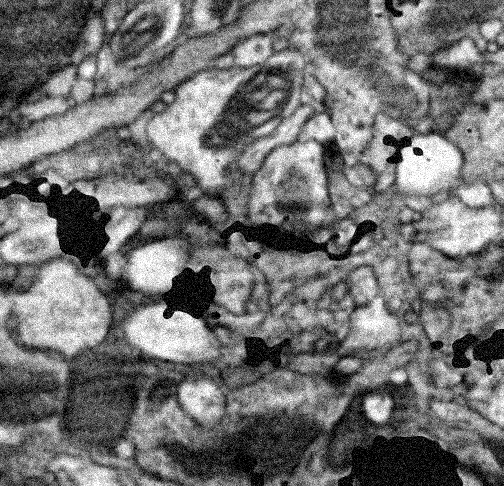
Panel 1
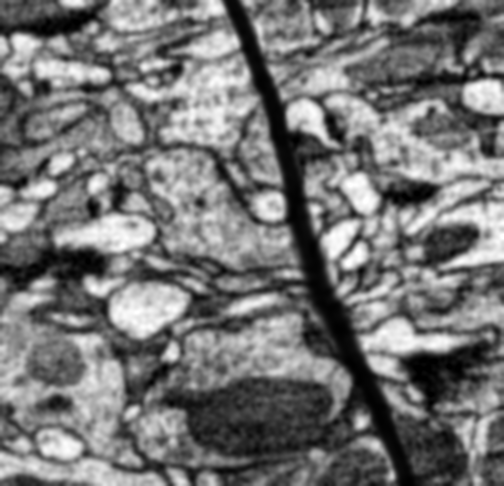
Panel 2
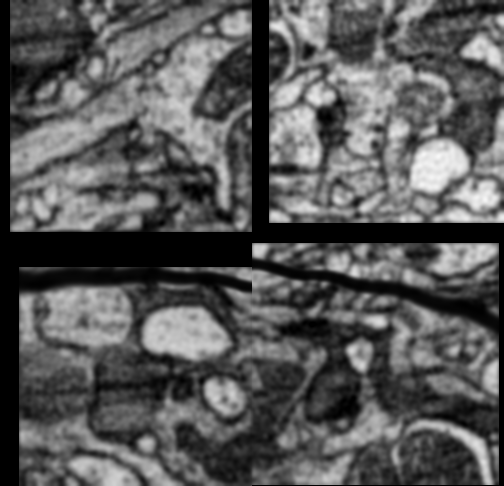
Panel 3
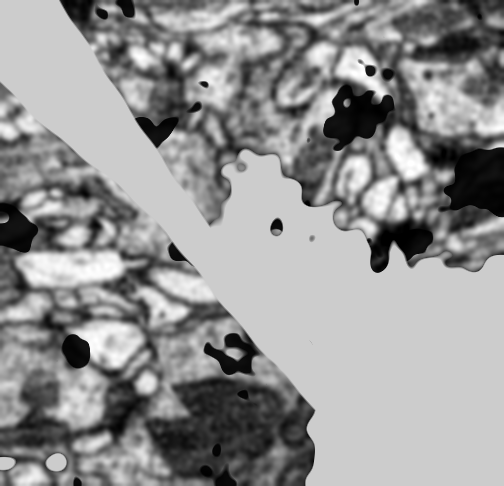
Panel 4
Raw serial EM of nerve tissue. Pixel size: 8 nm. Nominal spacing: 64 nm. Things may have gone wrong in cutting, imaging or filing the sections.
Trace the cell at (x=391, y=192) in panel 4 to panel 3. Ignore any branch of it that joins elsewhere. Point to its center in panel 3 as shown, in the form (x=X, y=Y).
(x=337, y=260)

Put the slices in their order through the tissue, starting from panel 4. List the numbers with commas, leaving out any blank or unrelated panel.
4, 2, 3, 1

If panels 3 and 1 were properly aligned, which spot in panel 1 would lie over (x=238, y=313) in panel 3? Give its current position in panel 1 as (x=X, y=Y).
(x=215, y=307)

